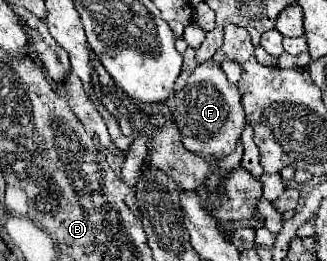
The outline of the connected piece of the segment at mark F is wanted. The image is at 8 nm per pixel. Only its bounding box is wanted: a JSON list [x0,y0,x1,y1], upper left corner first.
[172,60,244,160]

